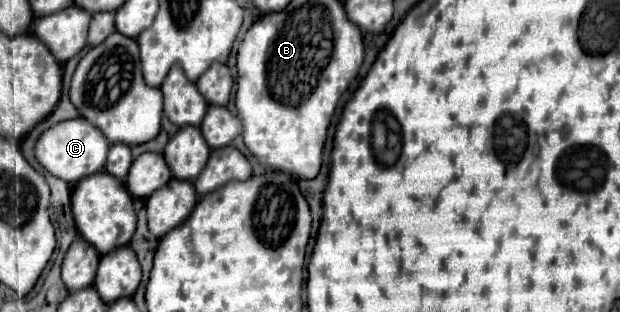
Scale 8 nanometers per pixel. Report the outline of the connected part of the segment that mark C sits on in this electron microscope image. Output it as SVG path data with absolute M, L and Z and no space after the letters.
M76 118L76 120L66 120L66 122L60 122L60 124L48 128L38 138L34 152L36 152L36 160L44 168L48 168L48 172L52 172L52 176L62 178L68 184L76 184L84 176L104 170L108 148L110 148L110 144L108 144L108 140L104 140L104 134L98 128L88 124L84 118Z

